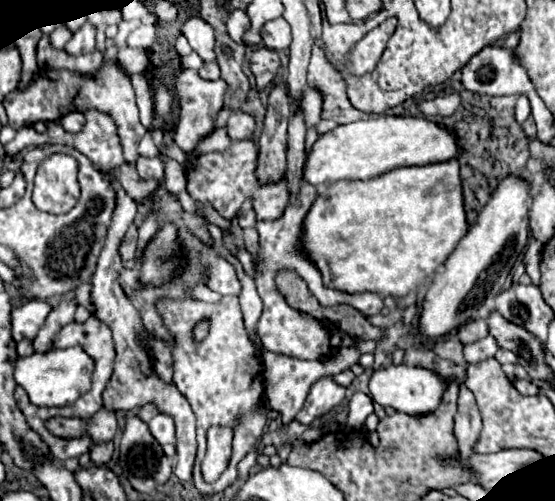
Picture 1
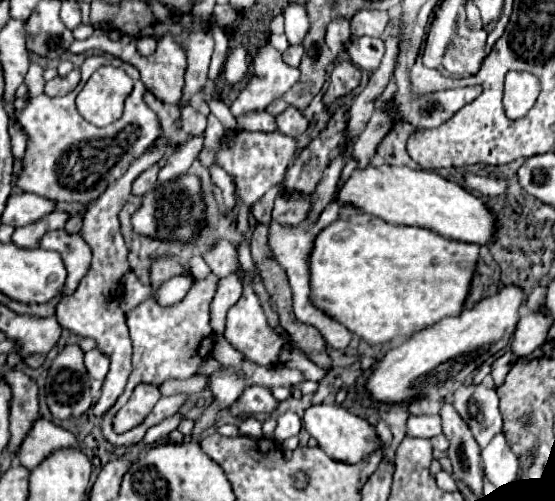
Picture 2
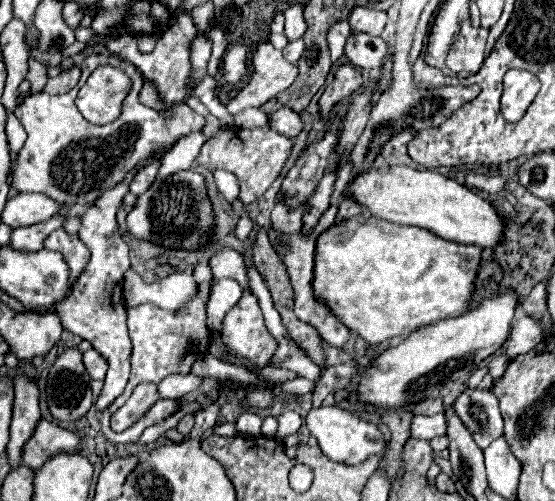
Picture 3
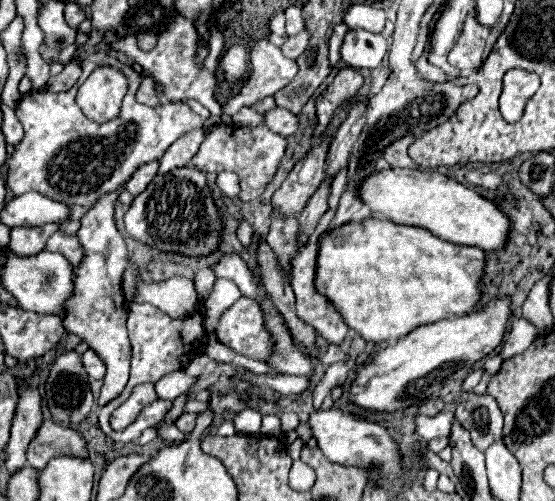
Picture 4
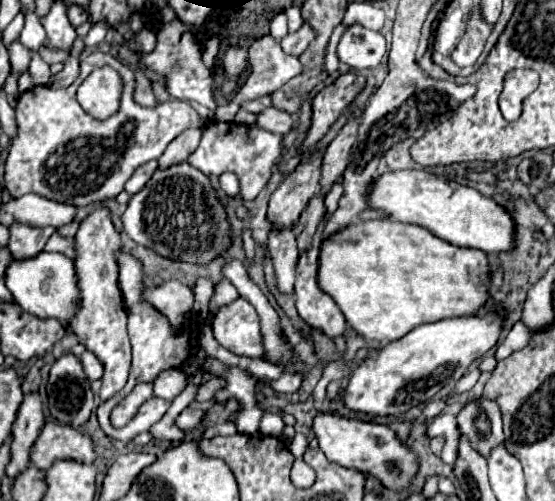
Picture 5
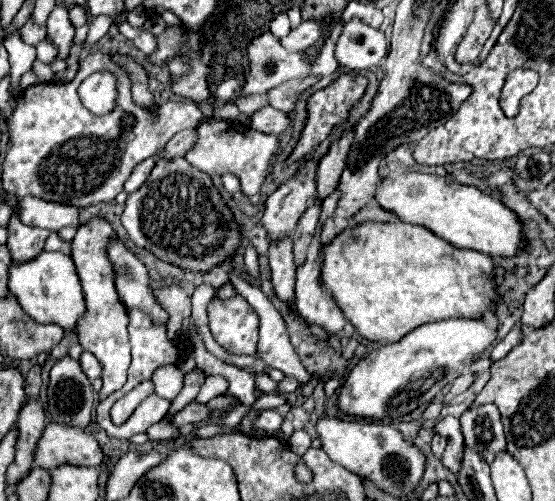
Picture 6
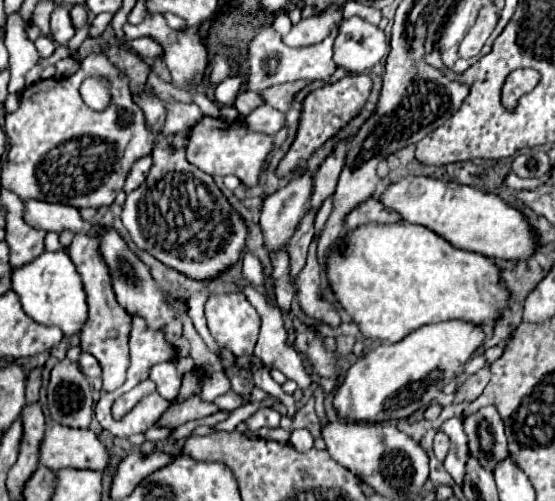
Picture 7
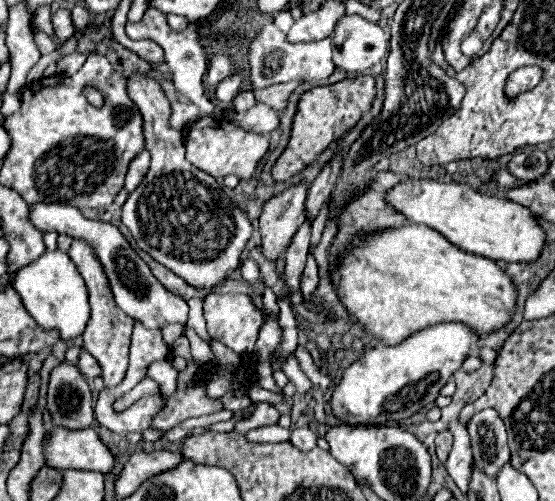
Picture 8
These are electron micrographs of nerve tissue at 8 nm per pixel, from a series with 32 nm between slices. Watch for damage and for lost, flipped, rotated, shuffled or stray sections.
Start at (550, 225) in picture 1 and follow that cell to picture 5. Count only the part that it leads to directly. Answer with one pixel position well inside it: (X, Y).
(519, 336)

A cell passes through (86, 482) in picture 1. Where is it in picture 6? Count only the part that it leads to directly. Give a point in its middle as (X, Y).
(32, 422)

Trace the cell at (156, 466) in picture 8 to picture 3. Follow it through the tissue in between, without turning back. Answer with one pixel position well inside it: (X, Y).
(110, 485)

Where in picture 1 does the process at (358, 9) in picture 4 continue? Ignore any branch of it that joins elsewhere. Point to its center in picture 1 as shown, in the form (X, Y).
(265, 6)

